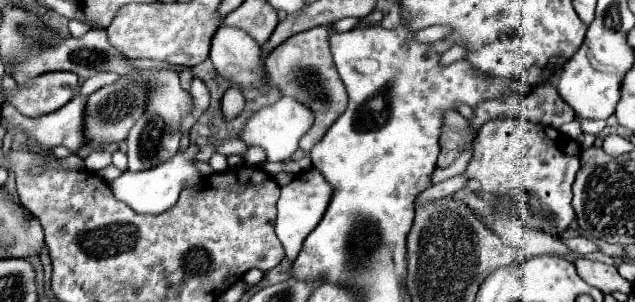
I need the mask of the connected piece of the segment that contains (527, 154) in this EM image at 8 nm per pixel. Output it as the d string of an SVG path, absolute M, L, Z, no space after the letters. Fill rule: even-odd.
M520 119L488 121L476 133L476 139L472 145L472 159L464 171L466 185L456 193L452 193L450 199L466 203L474 211L474 215L480 221L484 221L484 213L490 215L496 201L484 201L480 193L492 193L494 197L508 195L512 201L498 201L498 205L502 207L514 205L514 211L516 211L514 217L522 219L530 229L540 229L552 237L562 237L564 231L574 221L574 209L570 201L572 201L572 183L576 179L578 169L580 169L580 145L570 137L560 137L560 131L546 125L520 121Z

